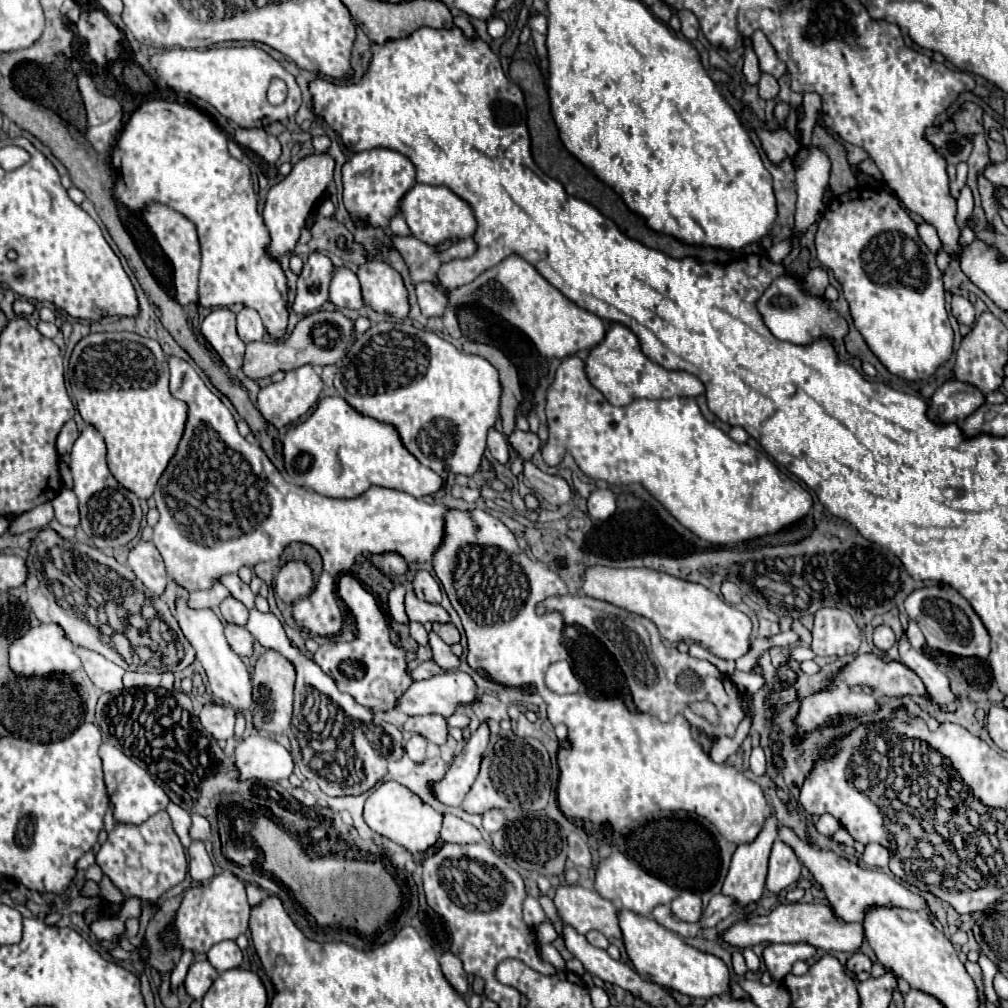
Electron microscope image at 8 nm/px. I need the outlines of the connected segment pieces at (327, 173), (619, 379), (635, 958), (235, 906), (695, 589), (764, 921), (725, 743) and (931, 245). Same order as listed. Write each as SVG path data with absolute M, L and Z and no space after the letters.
M327 152L309 154L293 166L293 170L287 178L283 178L279 184L275 184L269 190L267 200L265 200L265 208L263 208L263 222L271 234L271 244L269 244L267 252L273 258L281 258L283 254L287 254L295 248L313 204L327 190L327 186L333 180L333 170L335 170L335 162Z
M609 324L605 338L591 348L587 360L585 360L585 372L589 382L613 404L613 406L627 406L635 398L647 398L647 400L661 400L661 398L695 398L703 394L703 384L687 372L681 370L665 370L663 366L651 362L639 348L637 336L623 324Z
M619 910L619 928L623 934L627 956L641 978L659 986L667 986L691 998L711 998L727 992L729 968L721 958L685 944L677 934L669 932L655 920L639 916L631 910Z
M223 872L207 884L195 886L195 890L185 892L175 920L169 930L177 934L177 944L181 950L191 950L195 954L207 954L207 950L221 940L237 940L239 934L247 932L249 922L249 902L245 896L245 884L231 872Z
M587 566L581 580L581 592L649 618L659 628L659 634L669 642L691 640L725 660L737 660L749 648L751 620L735 606L727 604L721 596L695 582L687 582L651 568Z
M793 902L793 904L781 904L777 906L771 914L767 916L755 916L745 922L733 924L723 938L733 946L733 948L747 948L759 942L767 944L777 944L777 942L787 942L787 944L799 944L807 942L815 948L821 950L841 950L841 952L855 952L861 946L863 940L863 928L861 924L841 924L835 920L833 912L829 906L821 904L803 904L803 902Z
M747 716L747 718L739 724L737 734L735 734L733 738L719 738L719 740L713 744L711 754L709 754L711 760L713 760L715 764L723 764L723 762L729 758L729 754L735 754L737 748L741 746L741 742L747 738L749 728L751 728L751 716Z
M921 224L921 226L919 226L919 236L921 236L923 244L925 244L933 254L937 254L937 252L943 250L943 244L939 242L937 230L935 230L931 224Z

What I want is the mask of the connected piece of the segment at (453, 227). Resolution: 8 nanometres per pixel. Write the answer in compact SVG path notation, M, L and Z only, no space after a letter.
M415 184L403 198L401 198L401 214L411 230L411 236L419 238L427 244L439 244L447 238L469 238L475 228L475 216L473 210L465 200L455 196L445 186L427 186L427 184Z

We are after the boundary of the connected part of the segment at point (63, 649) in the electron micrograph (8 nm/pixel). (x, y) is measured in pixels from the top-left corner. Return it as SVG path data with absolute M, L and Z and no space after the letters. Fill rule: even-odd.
M39 624L37 628L29 628L25 636L15 640L9 648L9 666L17 676L37 678L41 674L75 674L81 670L81 662L73 652L73 644L65 638L65 632L57 624Z

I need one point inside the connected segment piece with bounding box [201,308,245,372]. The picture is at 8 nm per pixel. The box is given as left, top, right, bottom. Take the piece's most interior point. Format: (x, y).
(218, 328)

